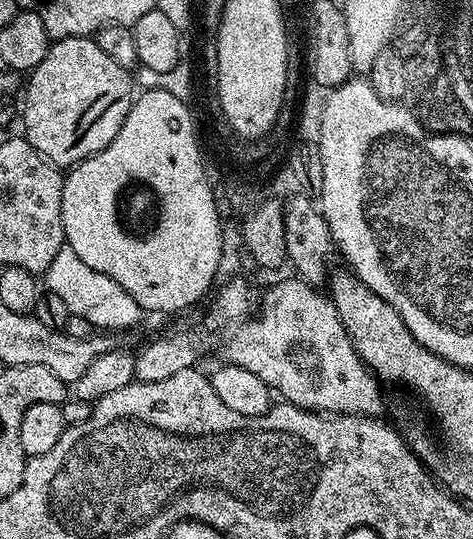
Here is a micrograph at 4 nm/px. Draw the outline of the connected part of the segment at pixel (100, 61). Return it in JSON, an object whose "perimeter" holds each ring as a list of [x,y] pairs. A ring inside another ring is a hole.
{"perimeter":[[[83,35],[55,40],[49,46],[46,57],[42,57],[27,79],[22,135],[41,157],[57,169],[71,169],[94,153],[106,149],[106,145],[114,141],[118,129],[122,129],[122,121],[126,121],[126,113],[131,109],[134,98],[134,79],[130,72],[122,69],[122,65],[117,65],[111,57],[106,57],[106,53],[98,49],[95,38]]]}

